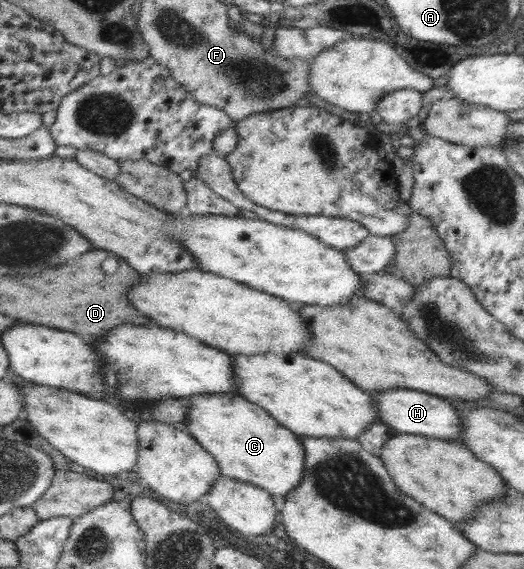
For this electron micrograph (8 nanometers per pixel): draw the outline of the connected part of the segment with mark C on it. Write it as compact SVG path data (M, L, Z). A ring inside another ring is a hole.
M201 393L184 400L189 402L187 431L217 459L224 475L266 488L279 501L300 487L306 471L304 440L274 419L266 408L239 393Z

